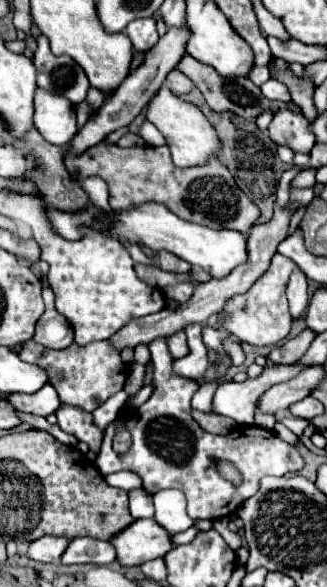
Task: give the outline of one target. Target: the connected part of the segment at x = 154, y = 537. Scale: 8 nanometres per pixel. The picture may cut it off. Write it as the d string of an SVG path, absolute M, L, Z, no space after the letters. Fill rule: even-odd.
M135 519L123 531L113 535L109 543L117 551L121 565L141 565L163 557L173 545L169 533L155 519Z

